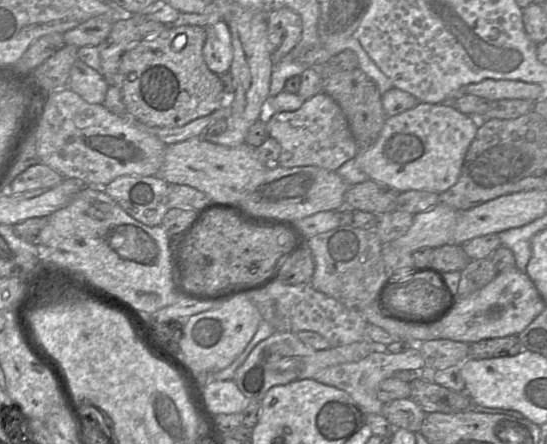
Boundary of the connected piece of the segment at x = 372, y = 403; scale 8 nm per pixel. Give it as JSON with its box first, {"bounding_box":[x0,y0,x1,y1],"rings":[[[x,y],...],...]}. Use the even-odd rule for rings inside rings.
{"bounding_box":[313,345,425,415],"rings":[[[412,345],[409,350],[400,354],[390,354],[385,348],[379,348],[359,361],[327,367],[319,371],[313,379],[321,384],[334,387],[346,392],[348,395],[352,395],[355,402],[366,413],[381,415],[383,403],[376,395],[379,384],[386,379],[393,378],[396,372],[420,369],[424,366],[425,361],[417,345]]]}

